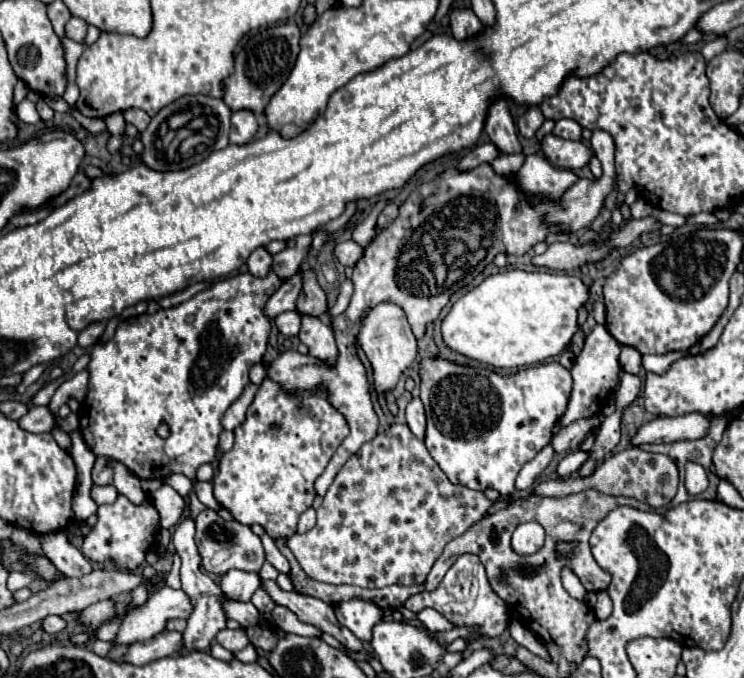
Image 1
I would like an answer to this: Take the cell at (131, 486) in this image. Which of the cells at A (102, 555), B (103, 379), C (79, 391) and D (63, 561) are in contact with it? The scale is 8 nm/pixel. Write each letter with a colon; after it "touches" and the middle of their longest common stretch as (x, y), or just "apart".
A: touches (133, 501)
B: touches (124, 465)
C: apart
D: apart

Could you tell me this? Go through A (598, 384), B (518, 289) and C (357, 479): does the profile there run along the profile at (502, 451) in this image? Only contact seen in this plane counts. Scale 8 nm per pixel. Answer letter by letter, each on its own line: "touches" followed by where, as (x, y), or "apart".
A: touches (569, 396)
B: touches (535, 364)
C: touches (445, 473)

